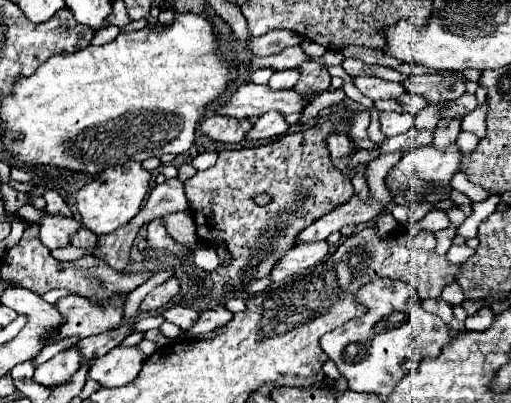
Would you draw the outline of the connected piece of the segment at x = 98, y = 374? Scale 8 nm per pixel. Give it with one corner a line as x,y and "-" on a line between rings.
117,345
109,353
105,353
105,357
93,361
89,377
99,381
103,387
123,387
139,375
143,361
145,355
141,353
141,349

